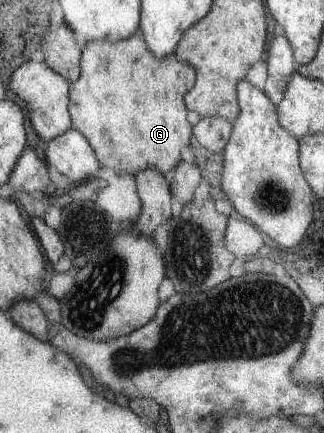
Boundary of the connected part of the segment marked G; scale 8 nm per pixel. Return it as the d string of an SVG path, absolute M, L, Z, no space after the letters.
M137 31L131 34L127 39L119 40L111 43L107 40L88 41L84 46L81 46L81 53L79 56L79 75L74 82L69 83L69 115L72 120L71 128L77 130L85 136L89 145L93 148L93 153L96 158L100 160L101 168L111 169L116 174L122 171L129 175L135 176L138 171L142 169L157 169L162 176L167 177L169 172L179 163L180 150L188 144L190 140L190 124L186 122L186 107L183 98L185 94L193 88L194 81L196 80L196 71L193 66L188 63L183 63L178 60L173 53L163 57L156 57L148 50L146 46L144 35Z

